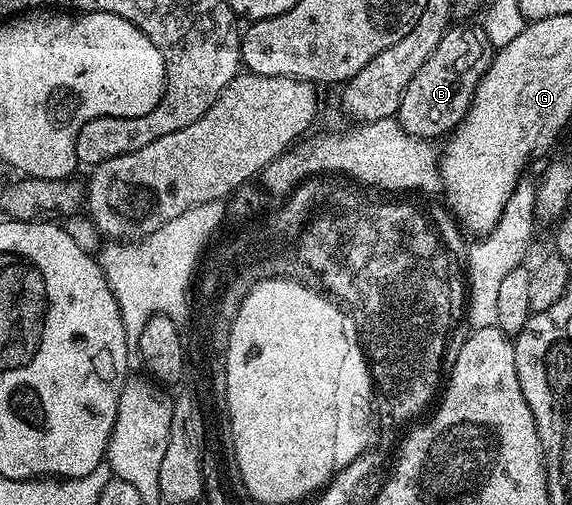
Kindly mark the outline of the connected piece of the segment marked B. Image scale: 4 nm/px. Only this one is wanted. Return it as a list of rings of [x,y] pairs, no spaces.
[[[459,22],[444,32],[437,50],[429,54],[425,66],[413,74],[413,82],[405,86],[397,113],[399,125],[422,140],[438,141],[454,132],[473,102],[473,94],[491,65],[496,49],[478,23]]]

